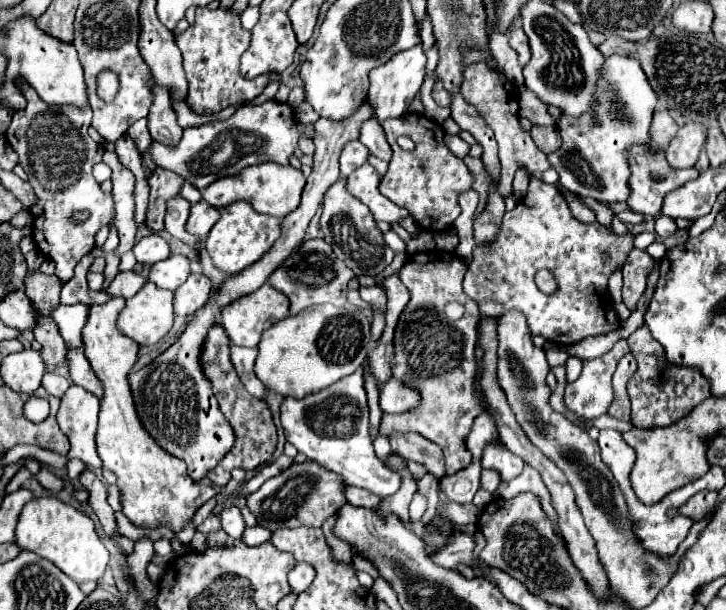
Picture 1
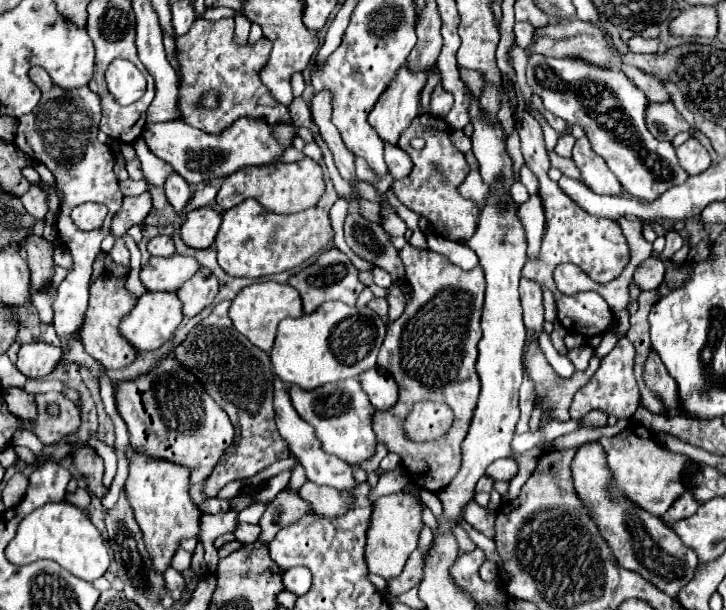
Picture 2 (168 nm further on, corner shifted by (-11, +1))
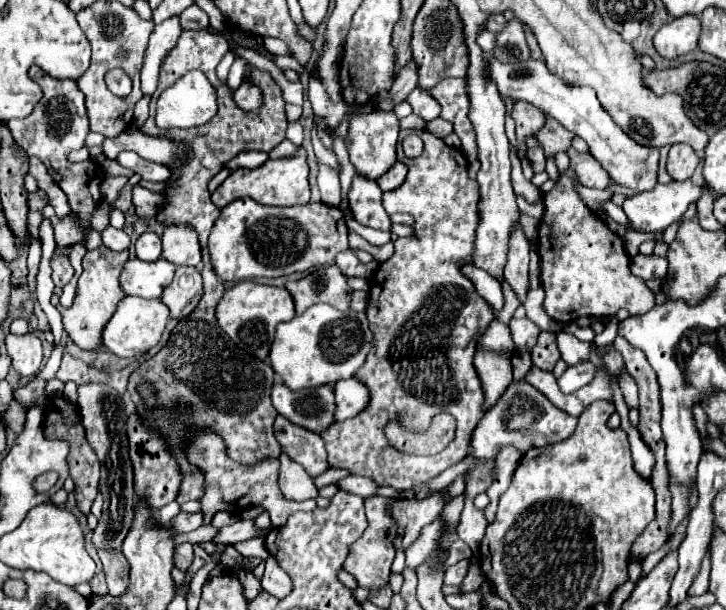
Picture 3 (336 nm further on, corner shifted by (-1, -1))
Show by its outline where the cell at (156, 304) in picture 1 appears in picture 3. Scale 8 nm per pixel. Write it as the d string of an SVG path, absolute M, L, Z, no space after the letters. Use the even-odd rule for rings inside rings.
M126 296L118 304L110 322L106 324L106 328L102 332L102 342L110 352L114 352L122 358L144 354L160 342L160 336L166 328L168 318L170 318L170 310L162 300L146 300L146 298L138 298L138 296Z

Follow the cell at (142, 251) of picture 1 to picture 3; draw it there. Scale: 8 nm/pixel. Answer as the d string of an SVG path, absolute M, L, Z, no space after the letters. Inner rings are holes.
M144 232L136 240L136 256L140 260L158 260L162 254L162 242L154 232Z

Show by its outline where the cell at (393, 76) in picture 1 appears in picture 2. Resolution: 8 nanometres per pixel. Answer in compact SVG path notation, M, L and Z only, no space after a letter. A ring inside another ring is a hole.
M406 66L398 70L390 88L380 96L368 122L376 134L390 144L398 144L400 132L418 116L418 98L426 84L426 72L410 72Z

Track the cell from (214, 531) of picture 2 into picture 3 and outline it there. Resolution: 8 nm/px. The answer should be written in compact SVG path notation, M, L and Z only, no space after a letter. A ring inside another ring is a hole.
M180 512L176 518L172 518L172 528L180 534L188 534L192 530L198 530L204 524L204 514L196 512L196 514L188 514L188 512Z

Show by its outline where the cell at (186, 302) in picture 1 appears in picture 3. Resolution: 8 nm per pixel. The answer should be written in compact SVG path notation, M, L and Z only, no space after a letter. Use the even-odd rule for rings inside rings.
M178 266L172 284L164 290L162 302L170 308L170 318L188 316L202 298L202 276L194 266Z

